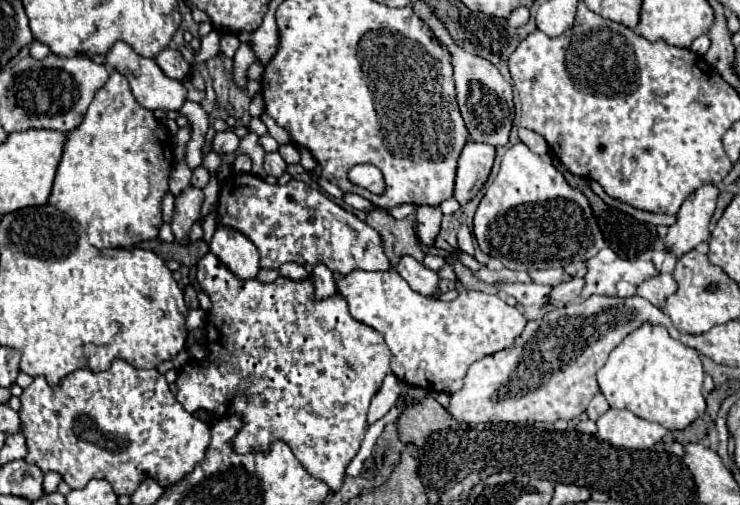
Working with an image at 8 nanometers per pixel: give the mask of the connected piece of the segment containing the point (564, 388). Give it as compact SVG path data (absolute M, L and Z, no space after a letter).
M591 296L583 304L567 304L559 310L549 312L545 318L529 322L521 336L515 338L513 346L489 354L477 360L465 380L463 388L451 394L449 400L449 414L457 418L457 422L465 424L479 424L479 422L557 422L557 420L573 420L585 412L591 398L599 392L597 384L597 370L605 364L609 352L641 322L655 324L655 316L661 310L647 302L641 296L633 298L611 298L611 296Z

